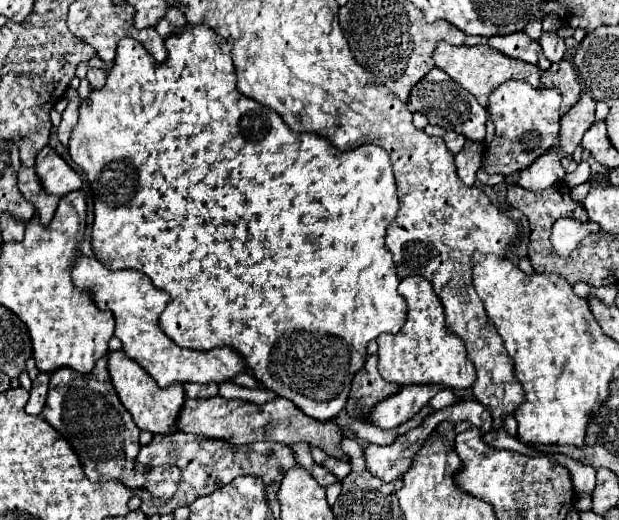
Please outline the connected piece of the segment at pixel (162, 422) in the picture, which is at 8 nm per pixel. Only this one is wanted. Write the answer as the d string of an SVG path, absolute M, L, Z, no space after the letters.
M122 349L108 353L108 373L110 373L112 385L122 401L122 405L130 411L130 415L134 417L134 421L140 429L150 431L150 433L172 433L174 431L174 421L186 399L180 383L172 383L164 389L158 387L154 383L154 379L136 361L126 357L126 353Z

